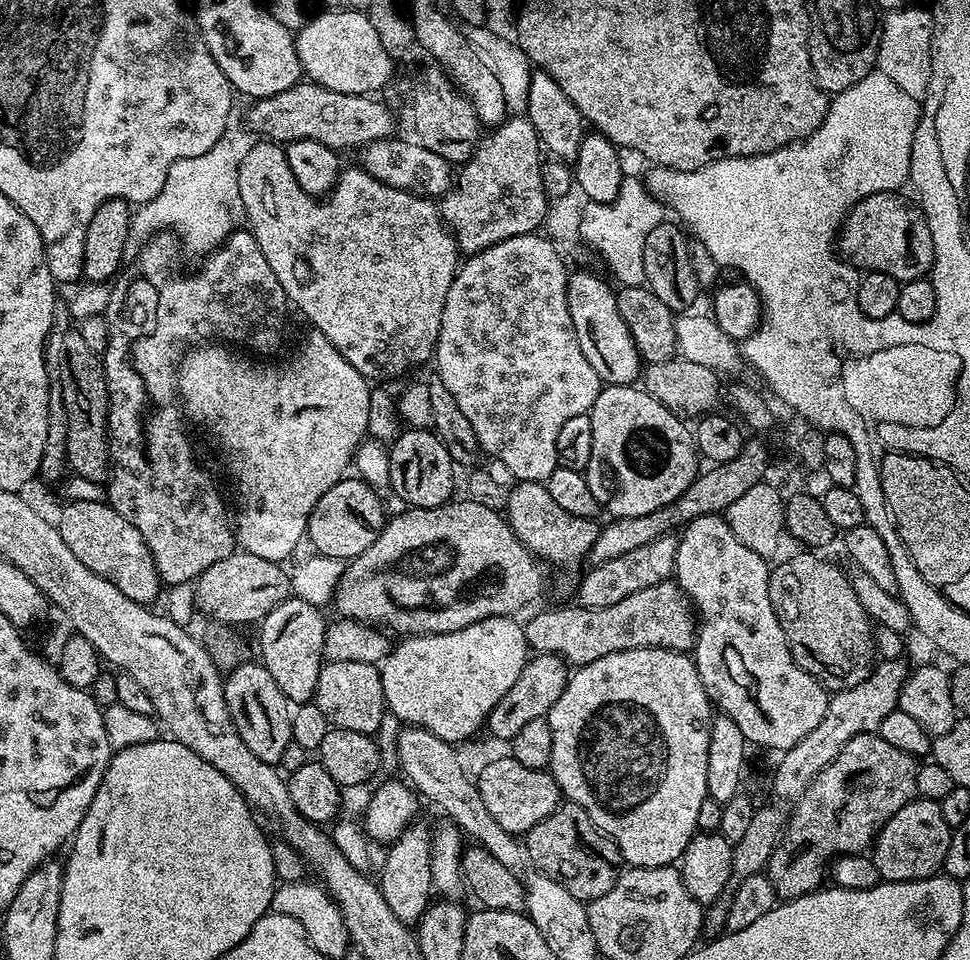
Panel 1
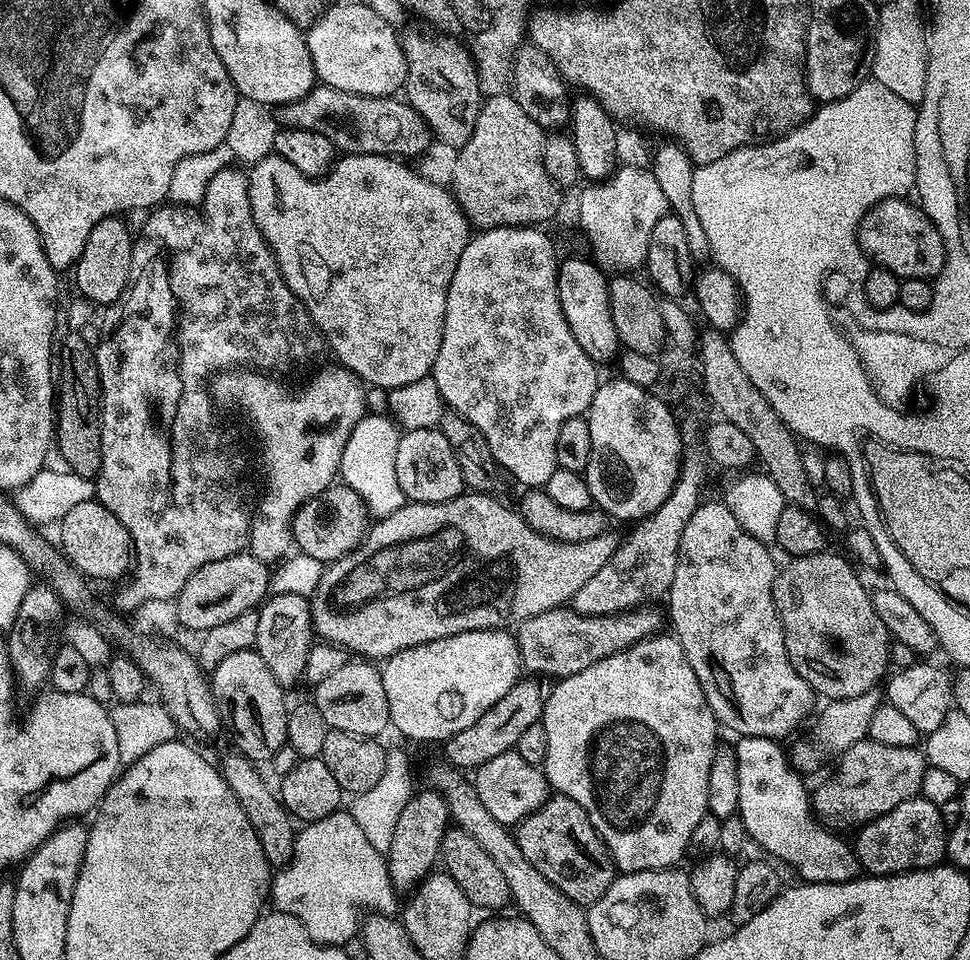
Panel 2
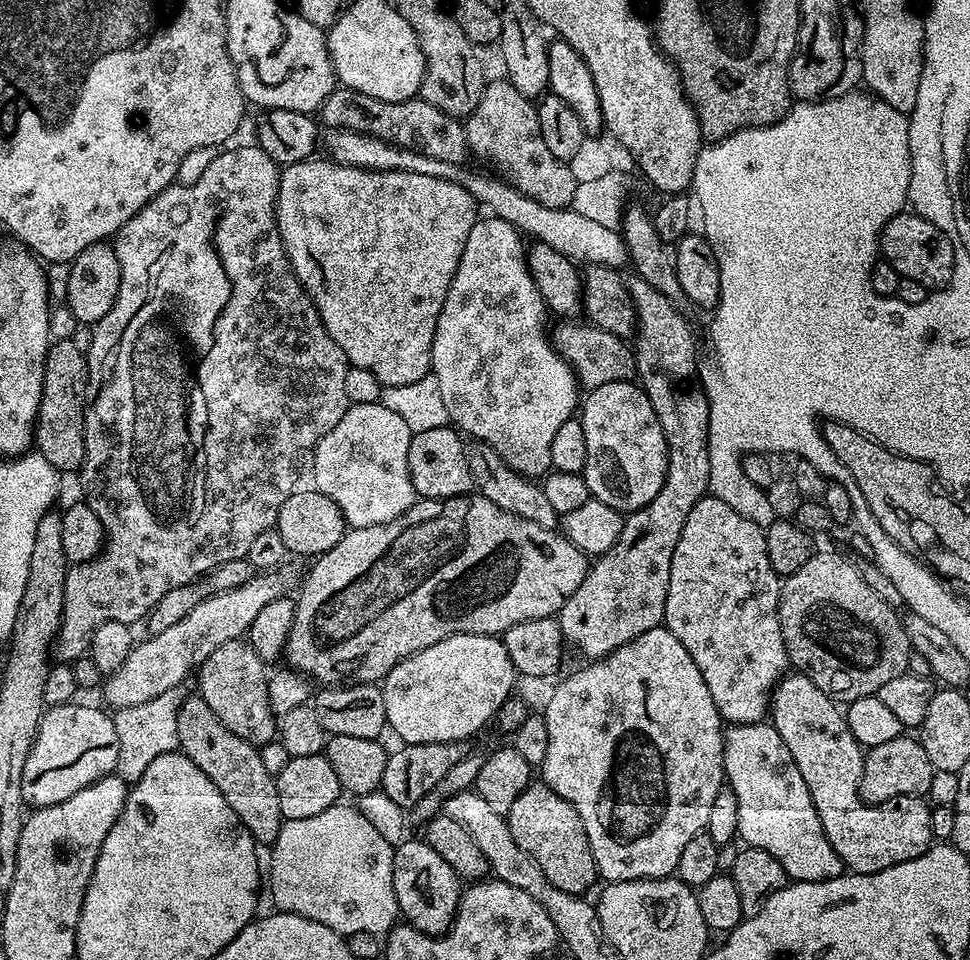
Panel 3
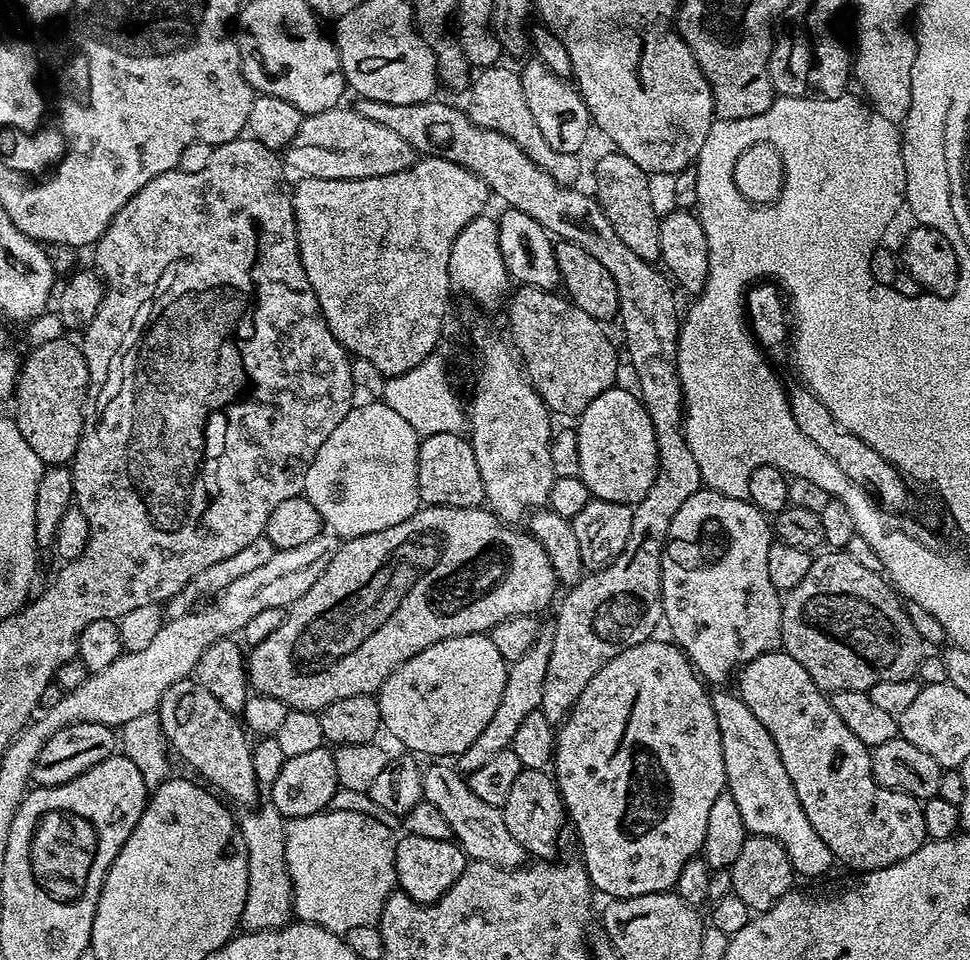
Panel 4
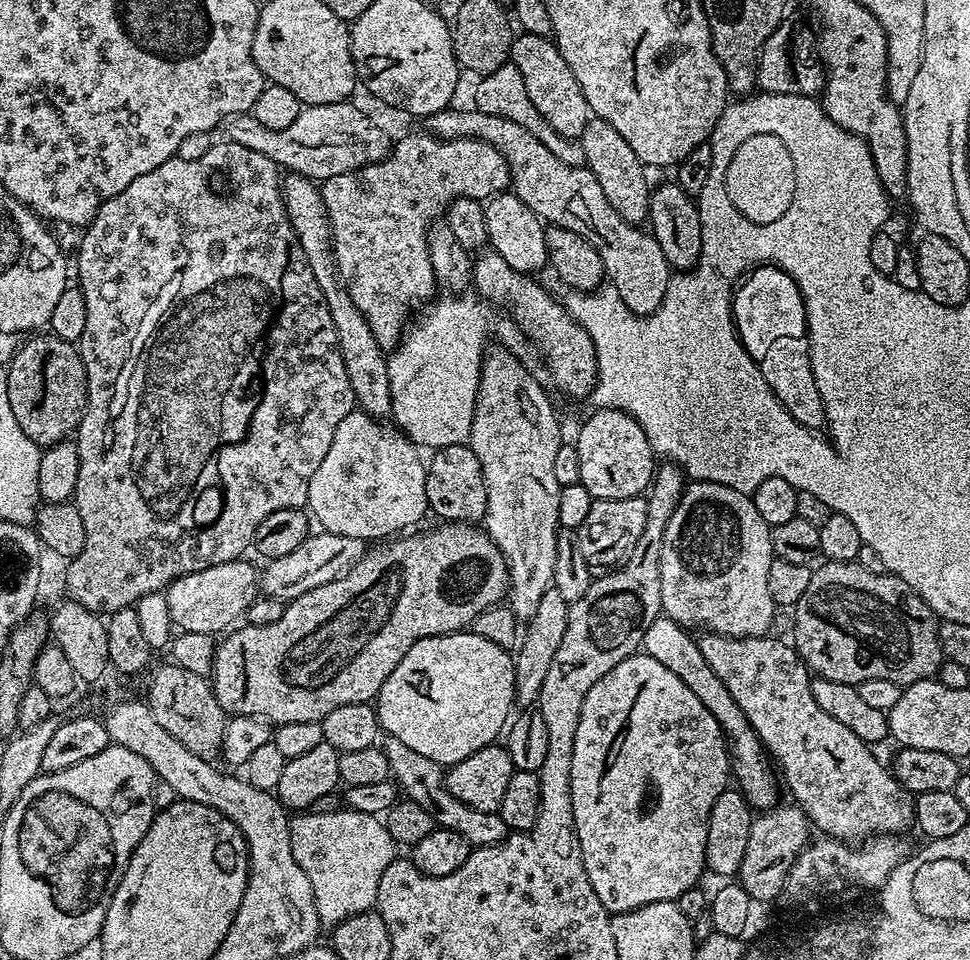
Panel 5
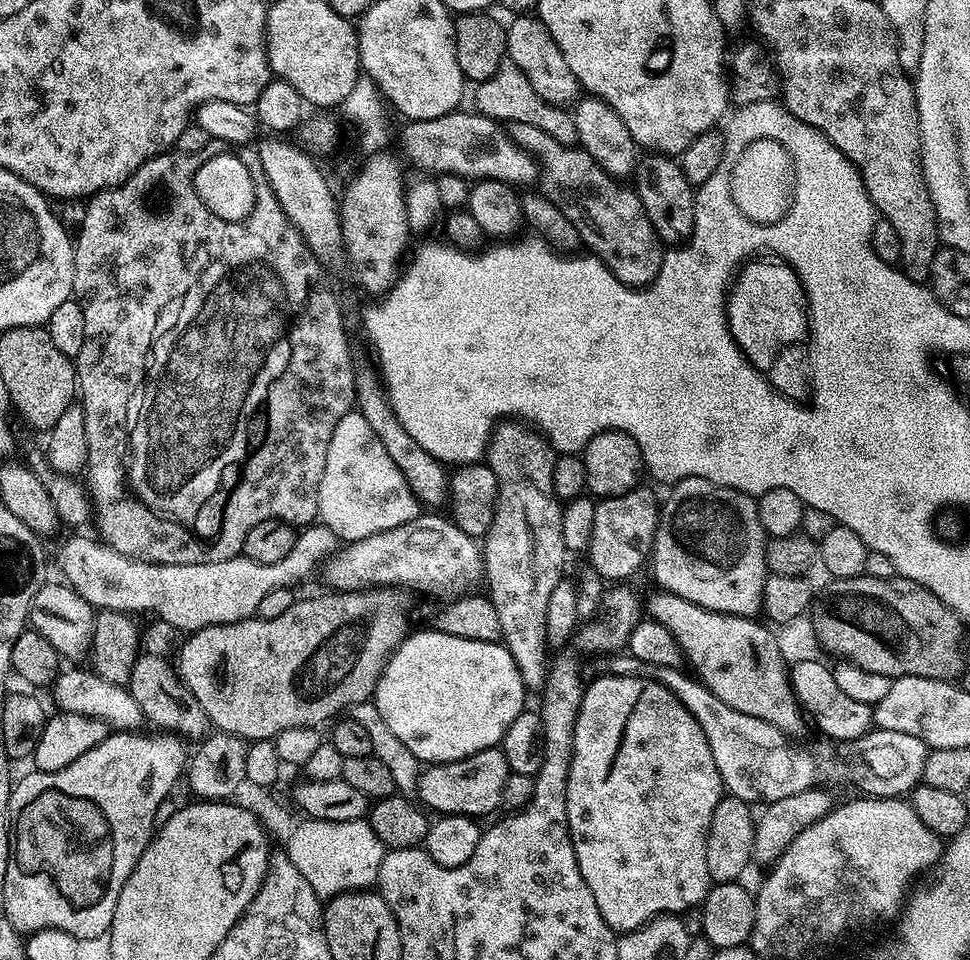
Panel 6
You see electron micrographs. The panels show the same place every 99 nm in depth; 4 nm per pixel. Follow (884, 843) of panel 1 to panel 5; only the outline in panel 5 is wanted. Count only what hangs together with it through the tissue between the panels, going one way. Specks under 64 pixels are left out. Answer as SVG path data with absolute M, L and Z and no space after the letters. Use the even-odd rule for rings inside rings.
M704 634L699 637L698 643L702 658L706 658L706 662L710 662L710 670L722 678L722 686L730 690L734 702L738 702L742 714L746 714L750 726L763 741L767 755L778 765L783 783L785 780L792 791L791 799L808 816L816 832L818 830L834 840L867 842L877 836L907 833L907 828L911 829L914 824L916 801L913 793L906 791L885 765L884 768L880 765L879 758L872 753L875 751L862 738L858 738L854 730L842 726L838 718L830 718L830 714L814 702L810 669L801 660L800 653L791 643L783 644L772 639L771 635L734 638Z

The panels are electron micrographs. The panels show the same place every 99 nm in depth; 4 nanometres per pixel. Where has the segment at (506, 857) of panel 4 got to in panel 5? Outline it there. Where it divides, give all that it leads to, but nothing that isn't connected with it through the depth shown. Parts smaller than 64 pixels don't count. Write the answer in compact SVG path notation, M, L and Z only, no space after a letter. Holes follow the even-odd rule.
M390 735L383 737L382 747L388 759L391 779L395 781L399 791L407 799L418 802L418 806L422 806L422 810L426 810L432 815L433 825L449 828L462 834L462 838L466 838L469 845L478 848L487 844L496 844L508 835L510 829L506 826L506 822L502 822L499 812L474 810L470 806L458 802L458 798L454 798L454 794L450 794L450 790L444 786L445 769L438 762L426 758L423 754L417 754L415 750L410 750L410 746L402 746L402 742L398 742L398 738Z

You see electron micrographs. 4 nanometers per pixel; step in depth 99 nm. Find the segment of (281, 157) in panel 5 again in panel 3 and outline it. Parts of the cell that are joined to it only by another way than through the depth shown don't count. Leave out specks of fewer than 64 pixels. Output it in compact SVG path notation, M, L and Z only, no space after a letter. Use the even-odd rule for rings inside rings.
M331 129L326 135L329 157L337 164L353 165L356 168L374 169L378 172L408 172L436 177L454 185L460 185L479 207L488 208L495 219L510 222L523 235L532 236L537 243L550 246L568 260L576 264L602 264L607 268L623 269L629 263L628 248L617 229L603 226L581 216L571 208L552 208L542 206L530 196L523 195L507 181L488 178L468 169L467 165L445 162L430 158L421 152L395 147L373 136L360 135L344 129Z

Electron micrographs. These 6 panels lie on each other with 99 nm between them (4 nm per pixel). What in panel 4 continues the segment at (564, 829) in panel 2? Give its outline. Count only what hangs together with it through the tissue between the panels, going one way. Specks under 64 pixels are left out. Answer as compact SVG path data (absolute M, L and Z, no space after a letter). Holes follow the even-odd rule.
M521 768L518 778L514 778L514 786L510 789L506 802L502 805L502 811L510 834L514 834L517 842L522 842L529 857L555 857L552 855L556 852L556 843L564 832L564 824L566 825L566 809L555 779L545 769Z

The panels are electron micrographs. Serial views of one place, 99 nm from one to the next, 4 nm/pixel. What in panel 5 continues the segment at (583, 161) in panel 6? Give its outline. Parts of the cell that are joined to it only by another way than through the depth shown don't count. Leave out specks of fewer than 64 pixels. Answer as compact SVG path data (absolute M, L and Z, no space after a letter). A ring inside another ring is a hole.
M456 107L443 108L438 114L427 117L427 131L441 140L457 140L459 136L471 136L474 140L481 140L497 148L512 175L511 191L515 192L518 198L522 198L522 202L526 202L530 210L534 210L536 217L544 221L545 225L557 224L566 230L574 230L574 234L582 234L582 238L586 238L586 242L590 242L590 246L598 250L598 258L602 258L604 275L610 281L611 288L618 290L618 298L622 298L624 305L635 316L650 316L658 311L666 298L670 275L666 254L662 254L662 246L658 246L651 231L626 222L626 218L622 218L622 214L618 214L618 210L610 206L602 186L598 186L598 178L594 178L592 171L587 166L571 168L566 166L566 162L558 162L558 158L550 154L550 150L546 150L546 146L542 146L542 142L538 142L538 138L534 138L534 134L530 134L526 126L518 126L518 122L510 118L475 110L467 112L464 108Z

